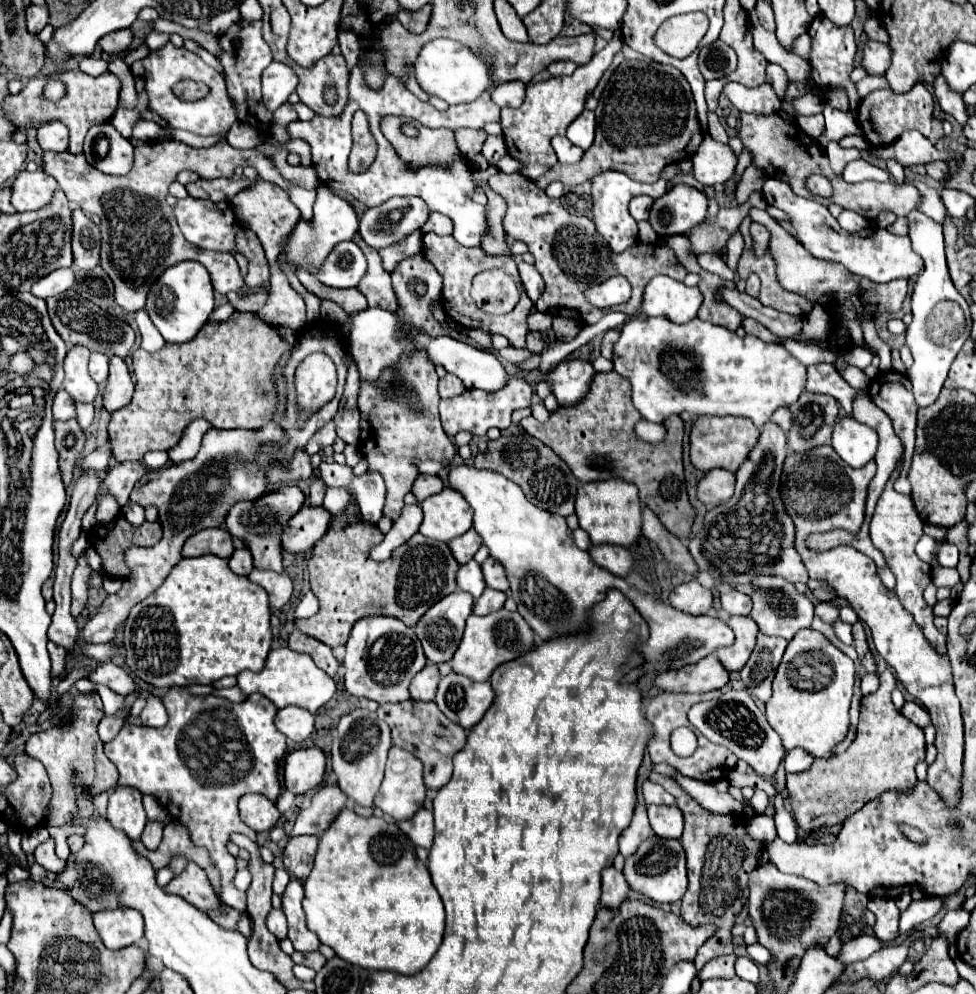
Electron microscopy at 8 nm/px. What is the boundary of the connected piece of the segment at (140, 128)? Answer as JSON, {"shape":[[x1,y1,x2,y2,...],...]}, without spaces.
{"shape":[[141,121,141,123,137,123,135,129,133,129,133,137,139,139,139,141,153,141,159,131,161,131,159,125,149,123,149,121]]}

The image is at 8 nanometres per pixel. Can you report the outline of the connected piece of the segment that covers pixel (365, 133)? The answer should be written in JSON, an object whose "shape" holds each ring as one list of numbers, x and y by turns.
{"shape":[[357,111,353,115,353,149,348,158,351,171,365,171,377,155,377,143,369,131,369,123,365,113]]}

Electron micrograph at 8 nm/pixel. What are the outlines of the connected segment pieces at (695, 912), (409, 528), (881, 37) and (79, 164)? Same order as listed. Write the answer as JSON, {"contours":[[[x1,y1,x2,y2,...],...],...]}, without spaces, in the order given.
{"contours":[[[651,773,649,779,653,783,663,785,677,801,677,807,681,809,685,817,685,831,681,835,681,845,687,853,687,875,689,875,689,889,681,899,681,917,689,925,705,925,715,923,719,931,699,949,695,965,701,969,707,961,731,955,733,943,731,943,731,929,735,925,737,913,741,913,743,905,747,903,747,879,749,873,757,867,757,859,763,851,763,845,759,841,753,841,745,831,745,819,735,815,719,815,711,813,707,809,701,809,697,801,693,801,671,777,661,773]],[[405,505,399,519,393,523,391,531,385,535,383,543,371,549,371,557,375,561,385,561,393,553,393,549,407,543,417,531,423,521,423,511,419,505]],[[869,17,869,19,865,21,865,33,867,33,867,35,869,35,869,39,873,39,873,41,879,41,879,43,889,43,887,31,885,31,885,27,879,23,879,19]],[[163,141,163,143,145,143,145,145,137,145,135,147,135,163,131,167,131,171,123,177,111,177,105,175,97,169,93,169,93,165,89,165,85,161,85,155,71,155,71,153,53,153,53,151,45,151,43,153,43,169,47,175,55,177,55,181,59,183,59,187,65,191,67,199,77,203,87,215,99,215,101,217,101,267,103,271,111,277,113,285,115,285,115,303,125,309,125,311,139,311,145,307,145,297,151,289,151,285,157,281,157,277,163,275,165,269,169,269,175,263,181,261,199,261,211,277,211,285,217,293,229,293,229,291,239,291,243,287,243,279,237,267,237,261,231,253,219,253,219,251,207,251,207,249,197,249,195,245,189,245,189,241,185,241,173,209,169,209,165,197,167,197,167,189,169,185,175,181,177,173,183,169,189,171,197,171,203,179,217,179,217,177,231,177,233,169,241,165,241,167,253,167,259,173,259,179,269,181,273,185,279,185,281,189,289,189,289,183,281,177,281,173,275,169,273,161,263,157,257,149,249,149,249,151,241,151,241,149,233,149,227,141,219,141,213,147,207,149,193,149,185,143,179,141]]]}

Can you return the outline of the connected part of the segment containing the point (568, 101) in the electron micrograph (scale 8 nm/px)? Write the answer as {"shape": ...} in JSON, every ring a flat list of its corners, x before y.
{"shape":[[615,31,613,39,607,43,607,47,601,49,599,53,595,53,593,59,587,65,577,67,573,75,551,77,547,81,529,83,525,103,519,109,503,107,501,109,501,127,503,127,507,153,513,159,523,161,523,163,539,163,539,165,545,165,545,167,553,167,557,163,557,157,555,157,555,151,551,147,551,139,555,135,563,135,565,129,583,111,585,97,589,93,593,93,601,75,611,65,615,51,621,51,621,47,623,47,623,37,621,37,619,31]]}

